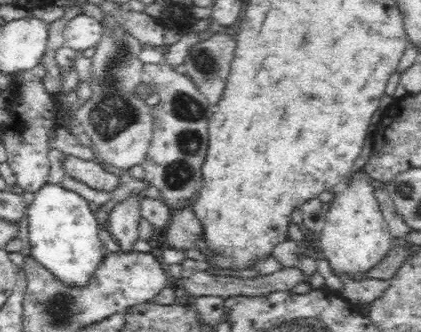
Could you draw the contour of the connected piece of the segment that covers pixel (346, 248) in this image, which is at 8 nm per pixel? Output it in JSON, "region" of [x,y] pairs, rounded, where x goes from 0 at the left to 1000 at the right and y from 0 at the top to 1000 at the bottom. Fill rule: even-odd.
{"region":[[[862,512],[836,515],[808,566],[796,569],[786,611],[774,617],[777,648],[770,690],[751,708],[748,735],[762,771],[781,786],[791,822],[810,837],[810,828],[831,822],[834,840],[853,846],[867,816],[891,804],[903,780],[931,750],[933,714],[922,699],[922,681],[900,627],[900,605],[891,587],[891,569],[876,545],[879,530]]]}

